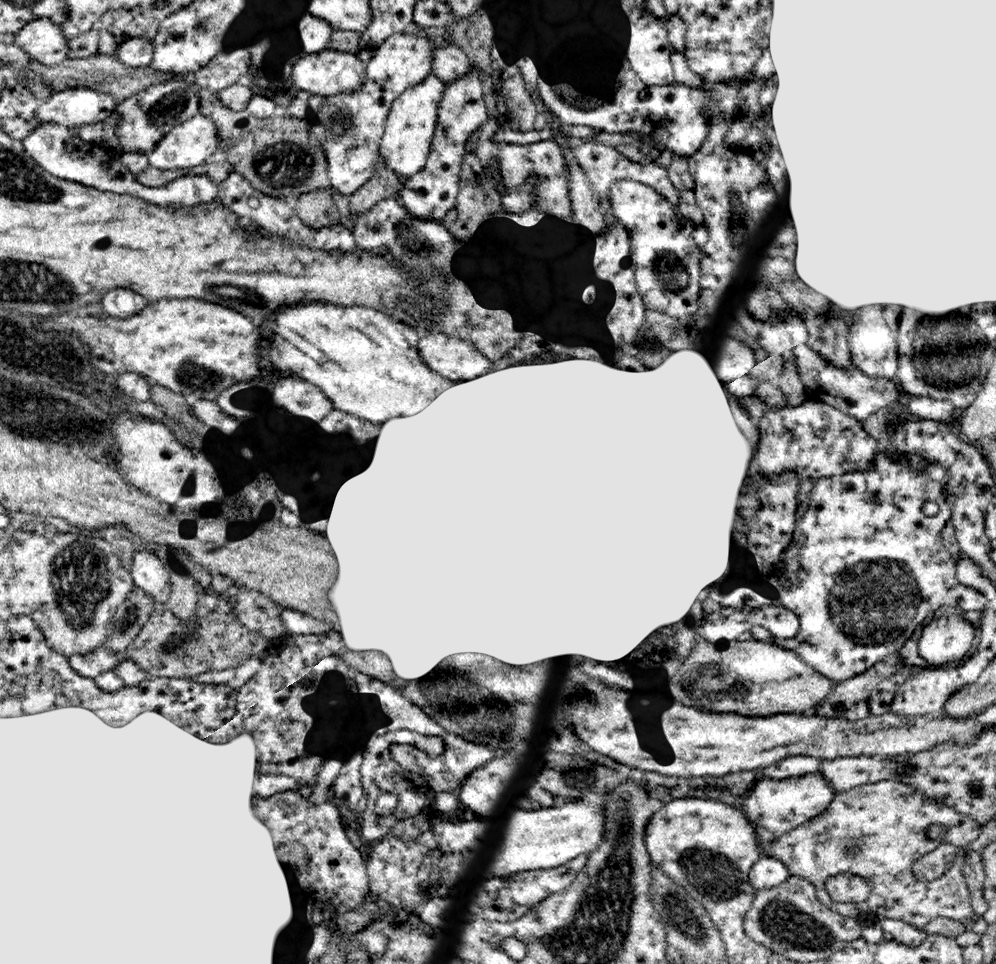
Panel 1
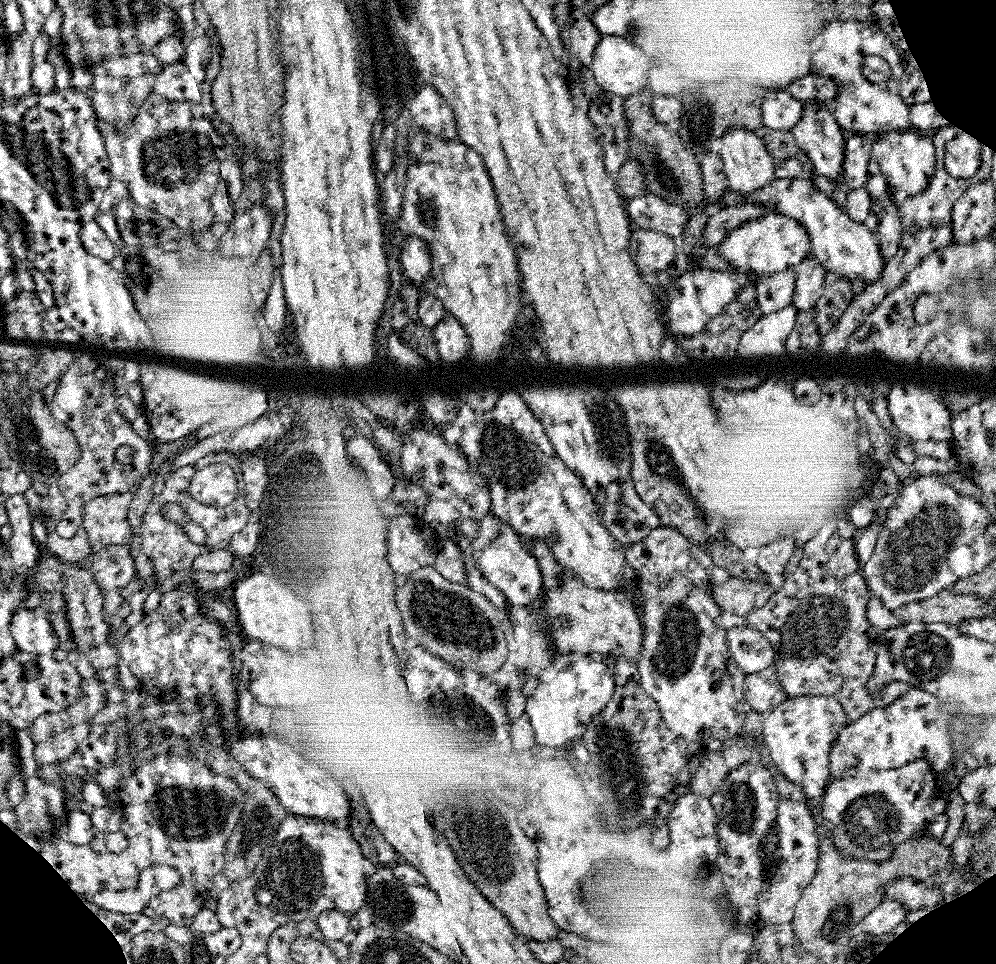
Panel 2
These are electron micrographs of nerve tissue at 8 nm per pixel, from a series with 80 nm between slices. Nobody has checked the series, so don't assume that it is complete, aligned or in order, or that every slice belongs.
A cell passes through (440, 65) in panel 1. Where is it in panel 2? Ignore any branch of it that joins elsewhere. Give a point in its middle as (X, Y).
(808, 287)

